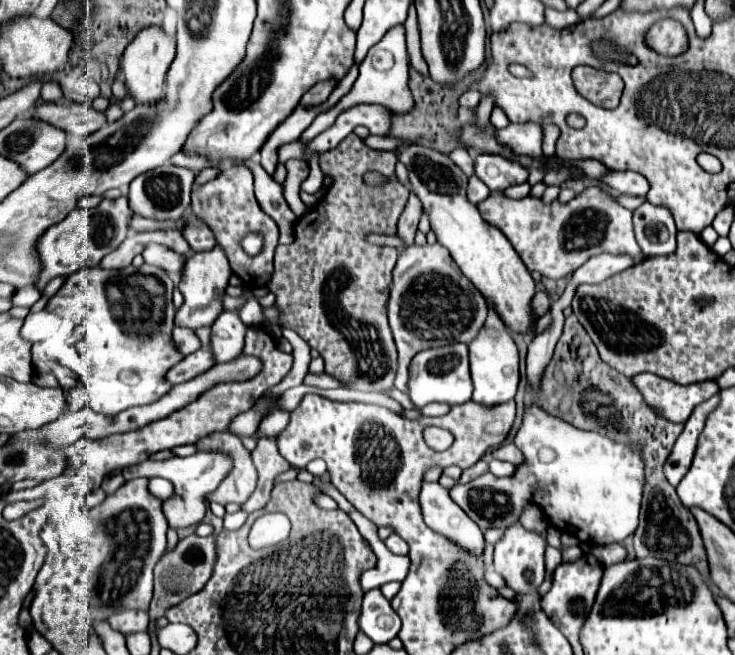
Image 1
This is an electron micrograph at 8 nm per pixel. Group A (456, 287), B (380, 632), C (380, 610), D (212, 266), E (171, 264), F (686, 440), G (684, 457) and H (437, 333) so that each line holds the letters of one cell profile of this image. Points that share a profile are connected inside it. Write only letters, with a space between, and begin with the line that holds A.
A H
B C
D
E
F G

